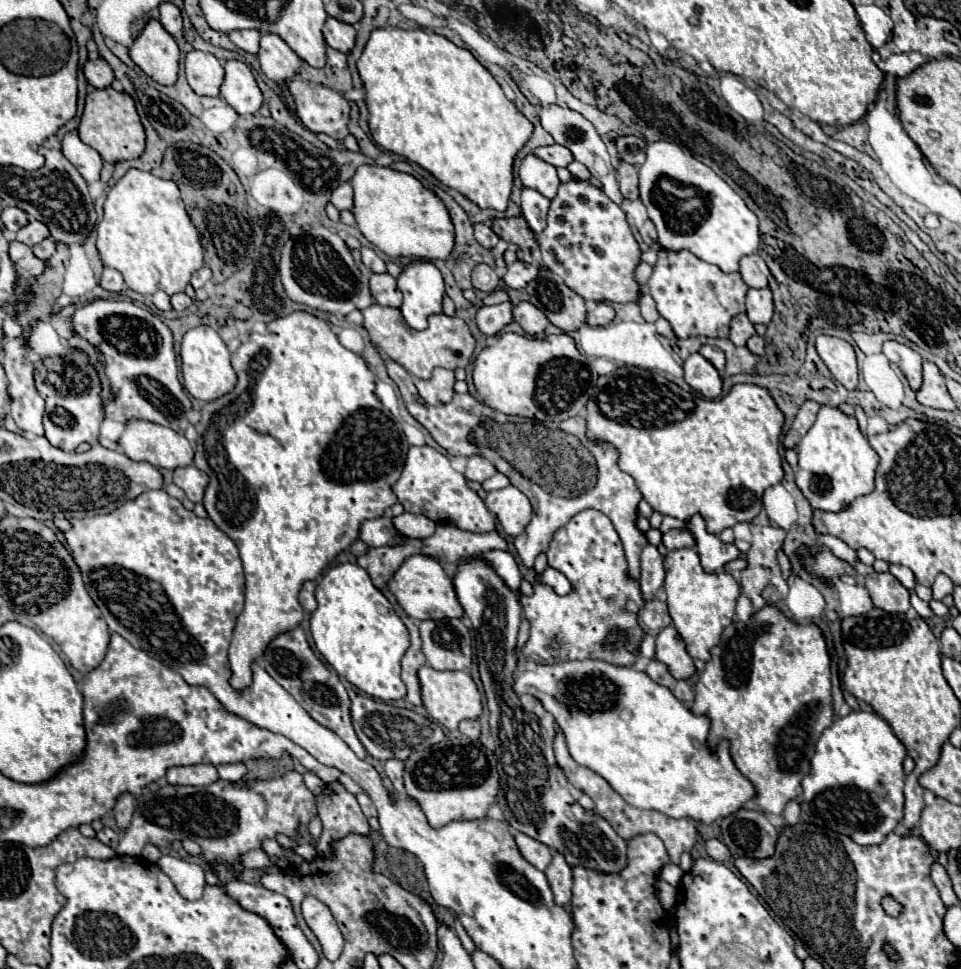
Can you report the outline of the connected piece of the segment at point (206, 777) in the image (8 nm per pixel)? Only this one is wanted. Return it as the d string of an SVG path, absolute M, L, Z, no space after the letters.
M193 764L193 766L175 766L165 774L167 782L173 786L191 784L191 786L207 786L219 780L217 768L213 764Z

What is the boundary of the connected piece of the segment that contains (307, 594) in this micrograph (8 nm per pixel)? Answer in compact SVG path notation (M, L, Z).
M305 582L303 588L301 588L301 594L299 594L299 600L301 600L301 606L309 612L313 612L317 608L317 602L315 602L315 588L317 588L317 582Z

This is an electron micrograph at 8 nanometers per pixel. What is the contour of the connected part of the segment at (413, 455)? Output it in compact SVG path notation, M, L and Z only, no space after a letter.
M411 446L401 472L401 478L393 486L395 496L403 504L405 512L423 514L435 524L453 524L471 532L491 532L495 530L495 516L485 508L483 500L475 490L467 486L463 474L455 472L449 458L431 446Z

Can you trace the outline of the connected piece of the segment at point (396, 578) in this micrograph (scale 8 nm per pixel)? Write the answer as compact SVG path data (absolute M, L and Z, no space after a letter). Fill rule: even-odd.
M413 554L409 556L393 574L389 580L389 590L393 592L397 604L401 604L403 612L417 620L443 620L443 618L461 618L463 608L457 600L453 582L449 574L443 570L443 566L429 556Z

